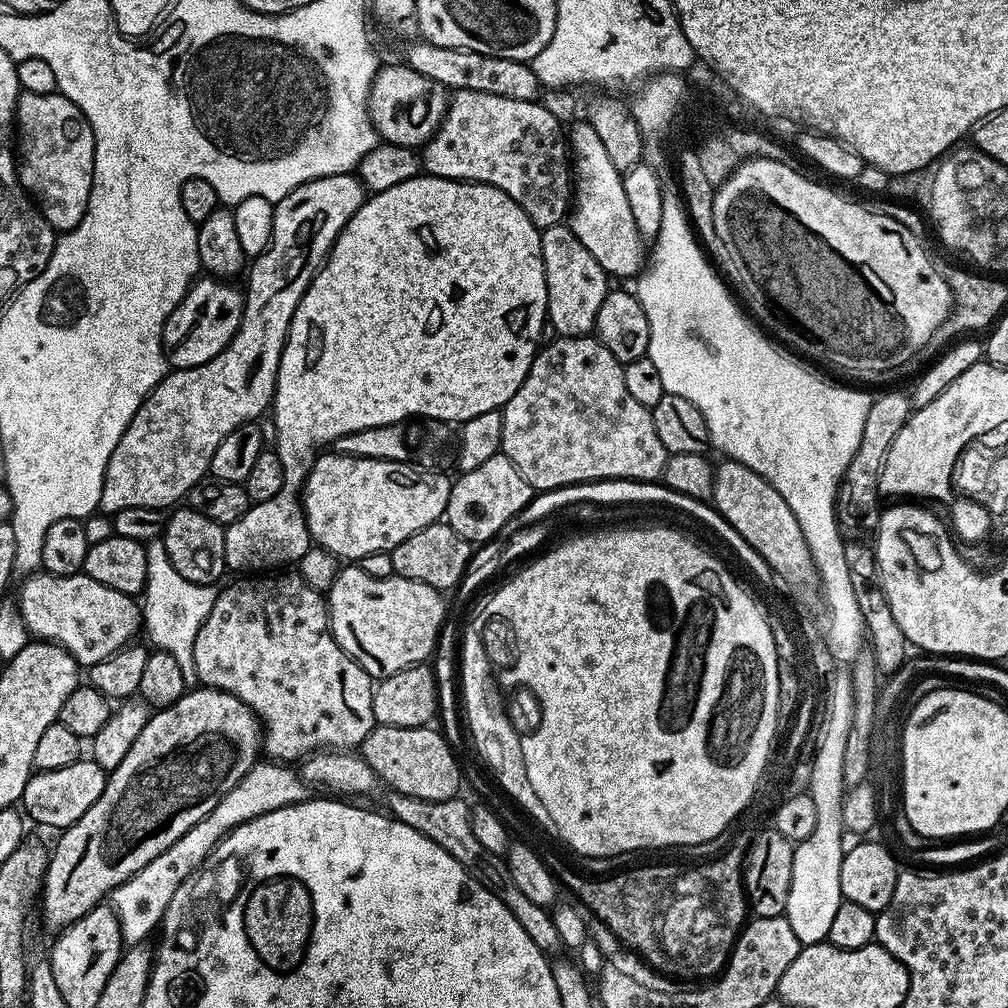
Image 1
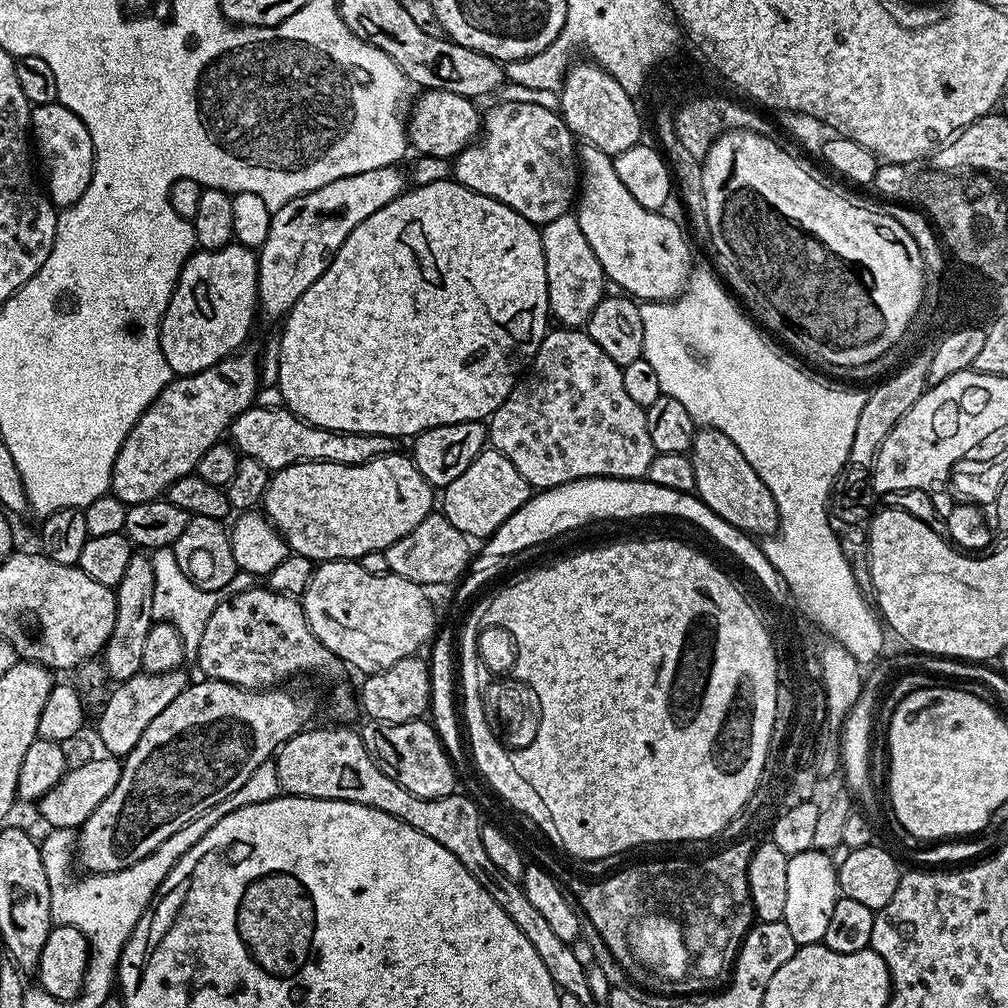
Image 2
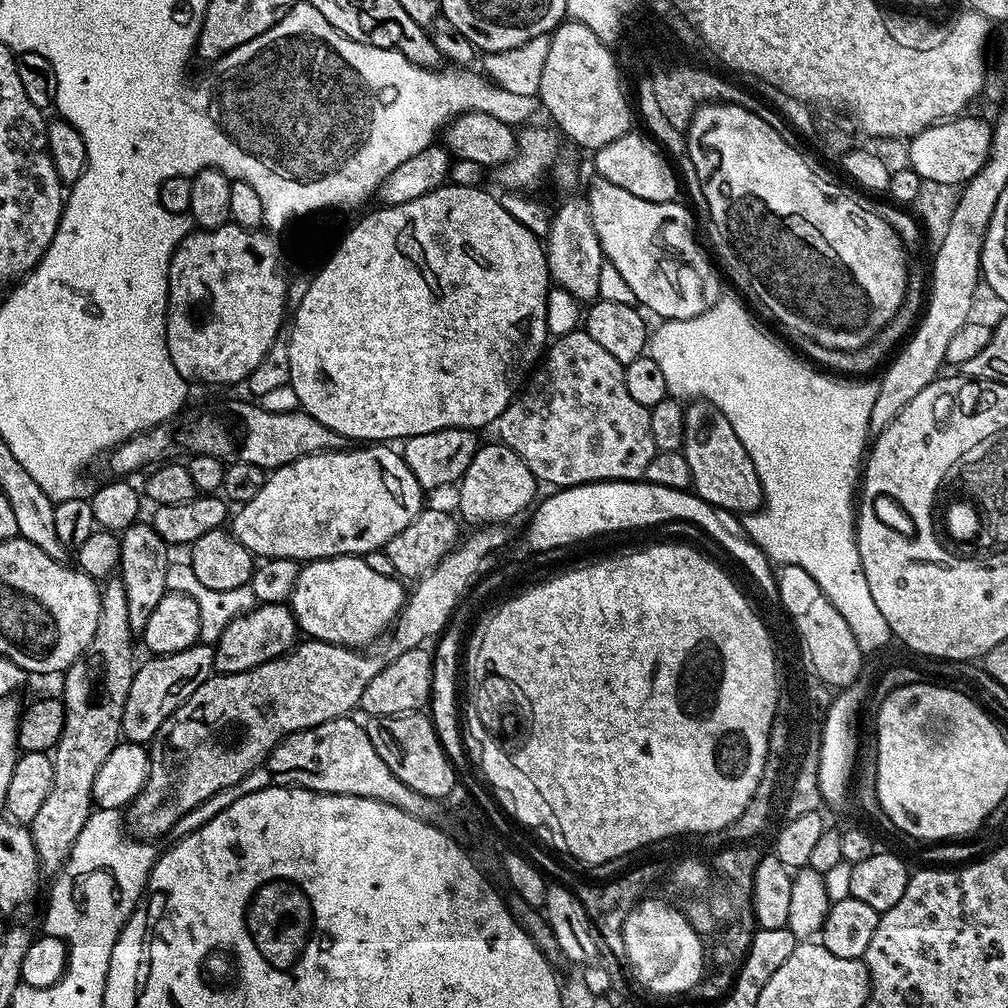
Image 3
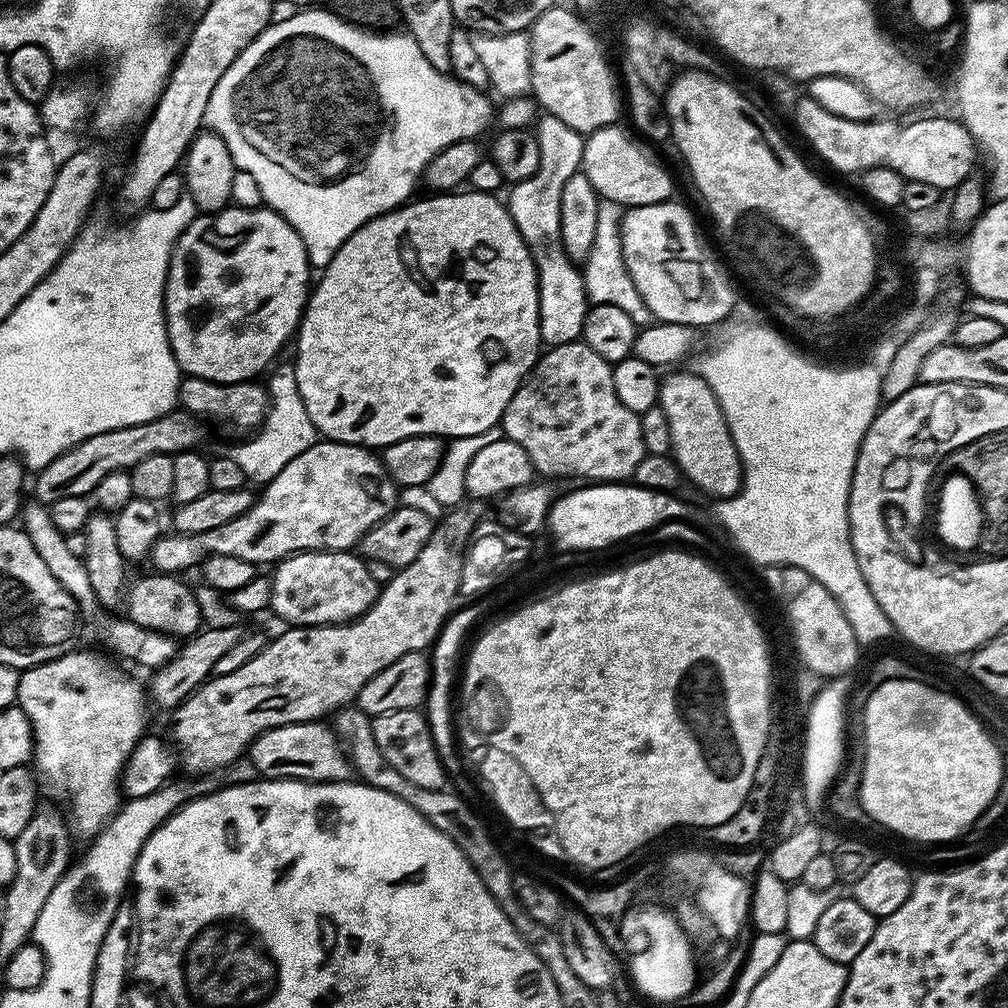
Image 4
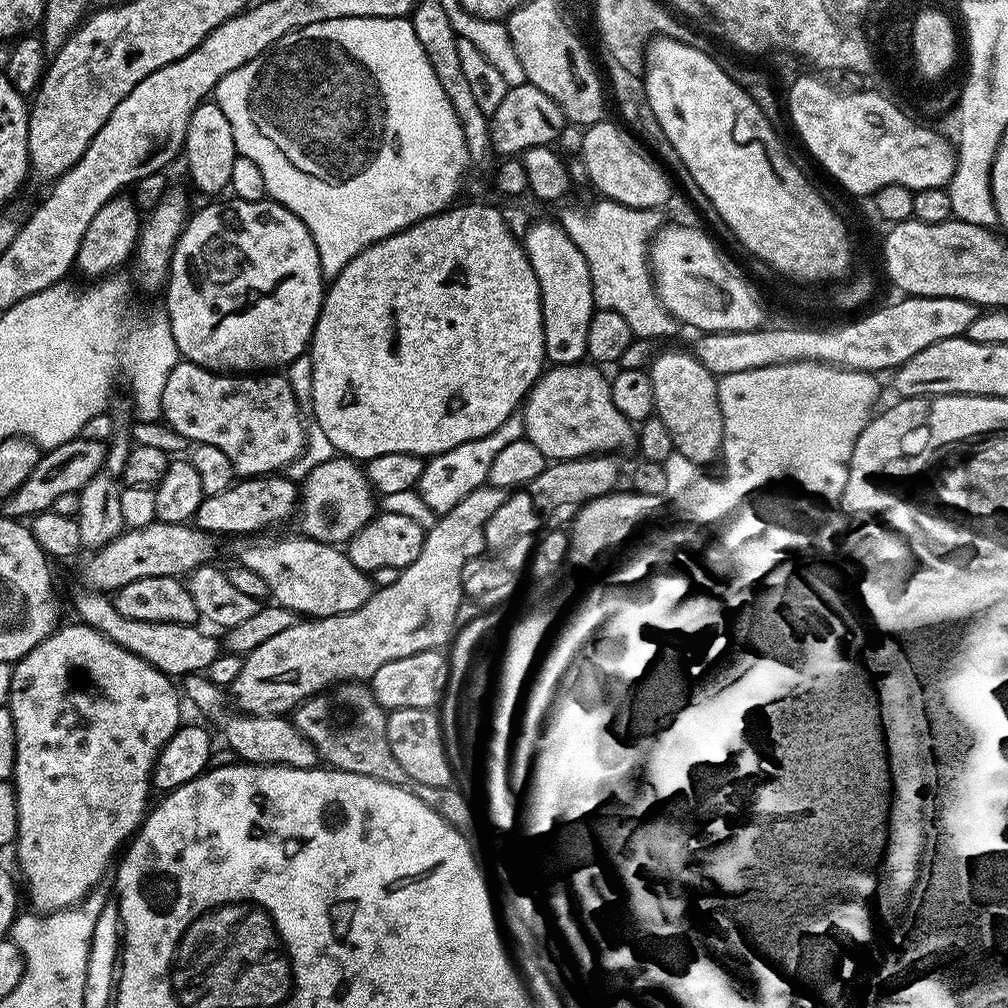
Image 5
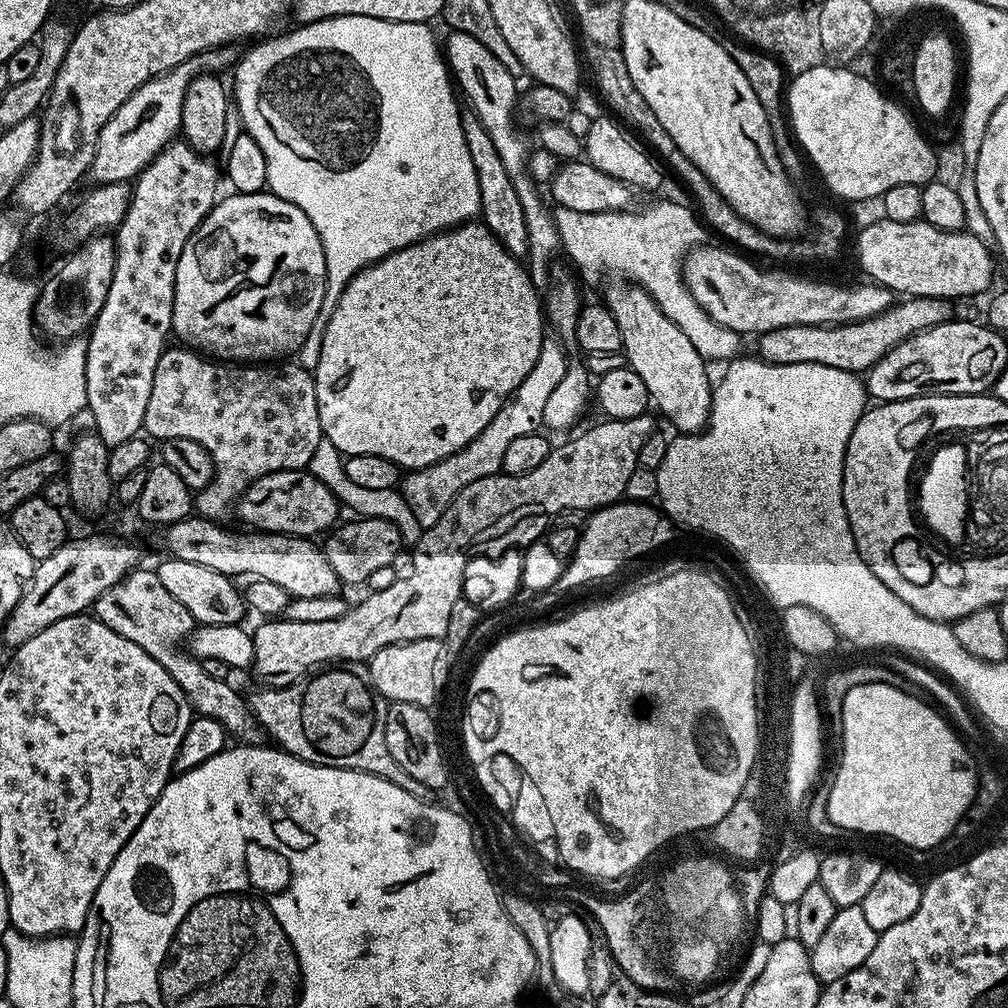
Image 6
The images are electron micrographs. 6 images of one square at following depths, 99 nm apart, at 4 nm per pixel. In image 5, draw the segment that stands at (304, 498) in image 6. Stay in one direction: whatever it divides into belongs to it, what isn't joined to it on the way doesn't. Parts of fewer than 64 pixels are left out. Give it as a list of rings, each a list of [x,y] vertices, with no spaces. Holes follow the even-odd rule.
[[[265,474],[237,479],[222,494],[205,496],[194,517],[195,527],[217,537],[244,538],[247,532],[258,532],[271,524],[280,524],[298,508],[297,481],[287,480],[284,474]]]

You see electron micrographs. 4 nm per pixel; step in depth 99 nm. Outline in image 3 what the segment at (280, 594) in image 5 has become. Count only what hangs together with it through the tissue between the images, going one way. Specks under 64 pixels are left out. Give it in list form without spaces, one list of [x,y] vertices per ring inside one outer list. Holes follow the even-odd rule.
[[[364,556],[309,560],[301,567],[298,582],[294,582],[290,601],[292,616],[305,637],[364,650],[383,632],[385,635],[399,616],[406,599],[403,586],[396,576],[378,574],[371,566],[366,566]]]

